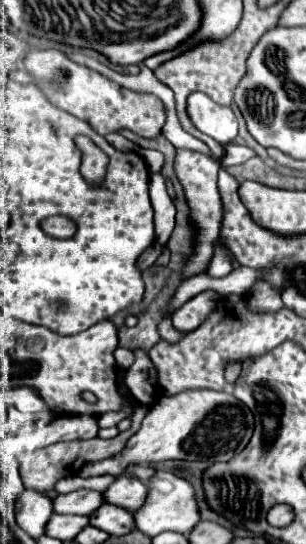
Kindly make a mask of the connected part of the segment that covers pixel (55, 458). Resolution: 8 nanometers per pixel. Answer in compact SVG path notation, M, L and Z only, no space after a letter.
M135 404L135 412L133 412L133 416L131 416L133 426L131 426L127 432L121 432L117 438L111 438L111 440L91 438L91 440L57 442L57 444L39 448L39 450L35 450L35 452L21 452L21 454L17 456L17 460L19 460L19 472L21 472L21 478L23 478L25 488L27 488L27 490L35 490L35 492L47 492L47 490L51 490L51 488L55 486L57 480L67 478L67 476L77 476L83 464L97 462L97 460L103 460L103 458L109 458L109 456L121 452L123 446L125 446L125 442L127 442L127 438L139 430L141 420L143 420L145 414L147 414L147 406Z

